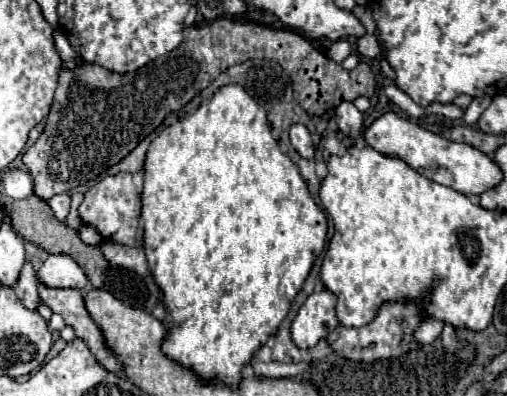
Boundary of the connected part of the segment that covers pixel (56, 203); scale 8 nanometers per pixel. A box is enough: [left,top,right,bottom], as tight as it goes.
[48,194,70,222]

